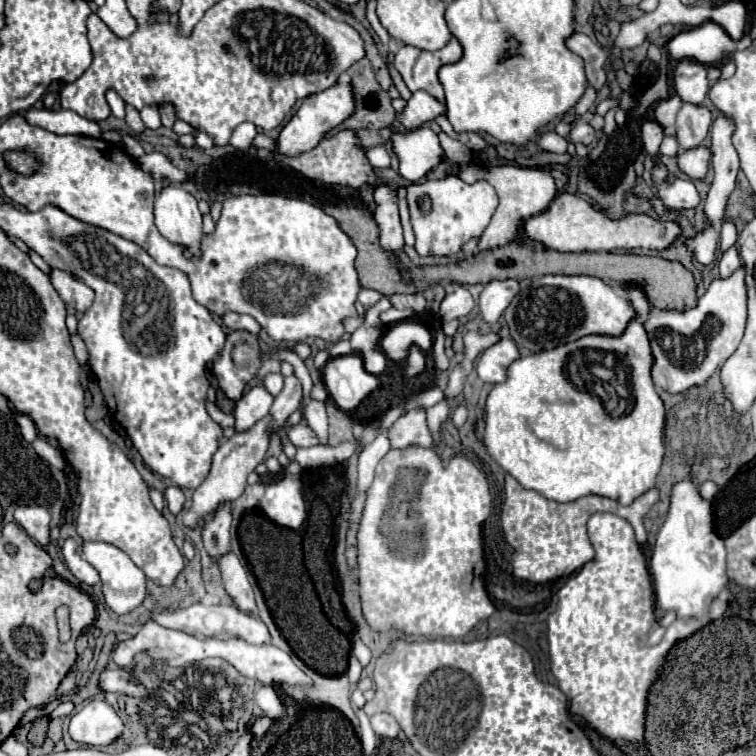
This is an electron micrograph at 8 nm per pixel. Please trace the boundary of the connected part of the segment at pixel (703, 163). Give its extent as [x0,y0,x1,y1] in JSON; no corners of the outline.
[677,147,711,179]

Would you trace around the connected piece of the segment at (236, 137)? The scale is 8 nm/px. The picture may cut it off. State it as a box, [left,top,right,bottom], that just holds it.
[231,121,257,149]

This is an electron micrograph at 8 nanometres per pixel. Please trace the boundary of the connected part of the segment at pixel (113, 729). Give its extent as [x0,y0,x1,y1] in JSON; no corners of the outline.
[69,699,125,747]

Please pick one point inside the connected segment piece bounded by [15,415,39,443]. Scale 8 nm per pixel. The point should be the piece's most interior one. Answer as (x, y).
(28, 428)

